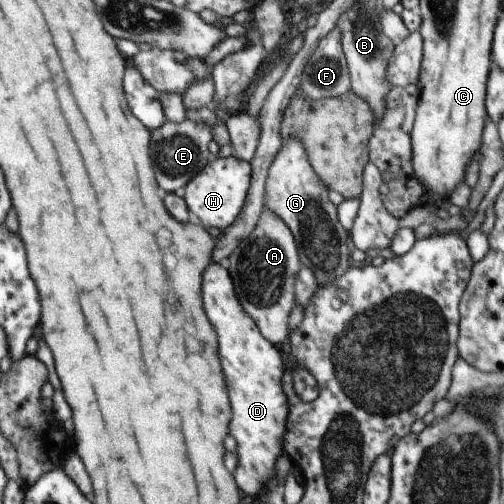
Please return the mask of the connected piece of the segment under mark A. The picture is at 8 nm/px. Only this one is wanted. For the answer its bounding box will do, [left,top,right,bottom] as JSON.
[225,206,301,349]

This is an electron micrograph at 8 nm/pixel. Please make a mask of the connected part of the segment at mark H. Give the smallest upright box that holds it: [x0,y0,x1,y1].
[183,156,252,231]

